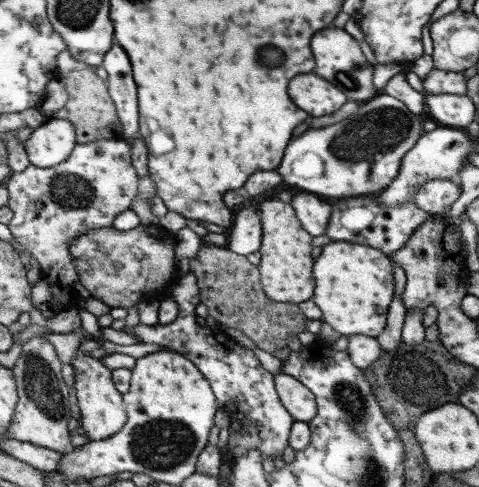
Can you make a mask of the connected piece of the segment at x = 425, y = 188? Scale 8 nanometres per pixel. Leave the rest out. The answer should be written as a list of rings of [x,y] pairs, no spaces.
[[[435,178],[421,186],[413,202],[421,210],[432,212],[432,216],[448,217],[460,193],[461,187],[458,181]]]

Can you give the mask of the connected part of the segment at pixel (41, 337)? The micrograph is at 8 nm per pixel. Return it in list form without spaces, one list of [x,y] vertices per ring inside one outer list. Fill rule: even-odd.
[[[47,333],[39,334],[23,343],[21,356],[15,367],[11,368],[19,399],[5,436],[64,453],[65,446],[71,442],[68,431],[68,420],[72,418],[68,402],[69,387],[62,379],[61,362],[54,346],[48,341]]]

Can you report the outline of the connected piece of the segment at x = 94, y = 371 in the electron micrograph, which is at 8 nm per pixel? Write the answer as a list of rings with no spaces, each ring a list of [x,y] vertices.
[[[78,349],[71,365],[75,372],[75,388],[80,408],[80,422],[90,441],[104,440],[120,432],[126,424],[127,412],[123,394],[115,387],[111,370],[98,359]]]

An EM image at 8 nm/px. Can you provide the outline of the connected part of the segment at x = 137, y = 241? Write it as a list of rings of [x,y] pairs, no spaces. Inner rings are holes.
[[[141,224],[132,230],[116,230],[113,226],[109,226],[82,233],[71,242],[70,251],[79,282],[90,291],[91,296],[98,298],[111,308],[128,310],[142,300],[152,299],[152,295],[157,290],[177,279],[175,241],[175,235],[171,231],[166,231],[157,224]]]

